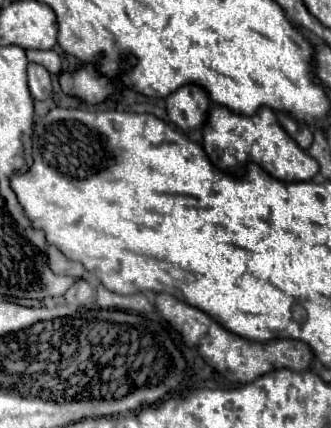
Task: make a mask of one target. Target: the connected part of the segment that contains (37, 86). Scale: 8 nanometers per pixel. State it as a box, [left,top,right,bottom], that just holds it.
[28,63,52,99]

